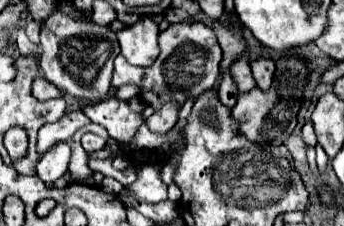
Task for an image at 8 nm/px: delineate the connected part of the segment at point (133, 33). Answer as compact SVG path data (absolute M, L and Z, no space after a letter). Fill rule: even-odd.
M145 17L137 21L135 25L117 31L121 55L127 59L127 63L137 67L149 67L159 57L159 27L153 19Z

